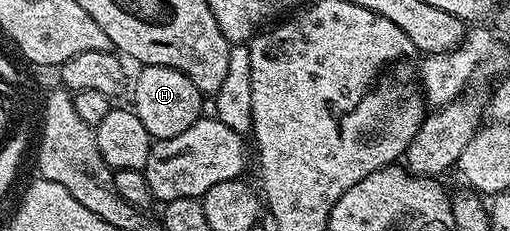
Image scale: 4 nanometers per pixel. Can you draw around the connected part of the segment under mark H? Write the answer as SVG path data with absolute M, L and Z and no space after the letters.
M142 66L139 71L139 74L135 78L133 75L132 78L132 109L136 116L140 116L144 128L148 128L151 139L180 136L180 132L192 128L192 124L203 117L204 95L188 76L184 76L184 72L167 66Z

